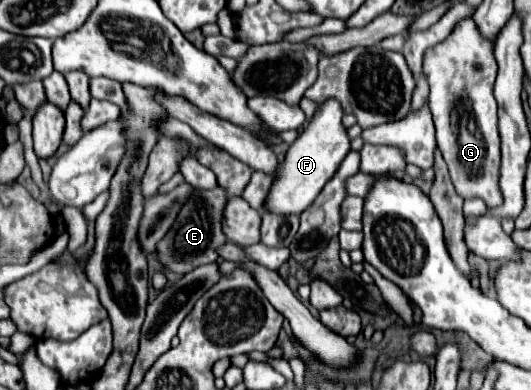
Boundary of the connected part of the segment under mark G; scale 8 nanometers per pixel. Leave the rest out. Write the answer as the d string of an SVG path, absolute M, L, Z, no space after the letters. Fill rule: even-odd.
M472 18L462 20L456 30L438 46L430 48L424 56L424 72L428 76L430 84L430 110L434 116L436 124L436 140L438 148L448 164L452 184L456 192L466 200L466 198L480 198L486 202L488 210L496 208L502 204L500 196L500 136L498 136L498 126L496 126L496 98L492 94L494 90L494 78L496 78L496 60L492 52L494 44L480 36L476 24Z

